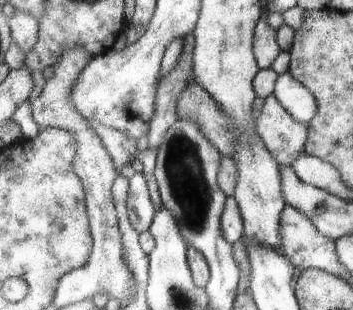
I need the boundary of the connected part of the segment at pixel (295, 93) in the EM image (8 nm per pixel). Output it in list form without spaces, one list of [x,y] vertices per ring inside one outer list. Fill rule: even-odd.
[[[290,72],[278,78],[275,95],[297,122],[310,126],[317,119],[318,98]]]

